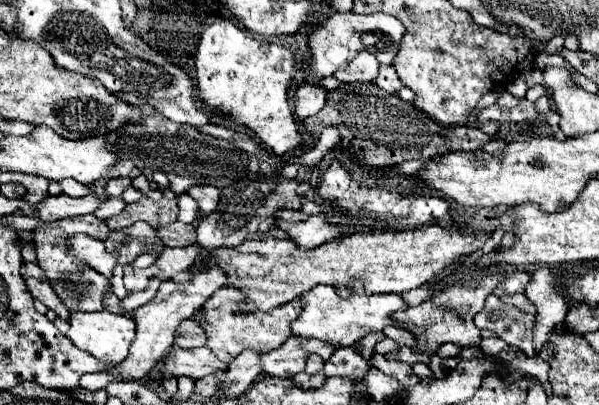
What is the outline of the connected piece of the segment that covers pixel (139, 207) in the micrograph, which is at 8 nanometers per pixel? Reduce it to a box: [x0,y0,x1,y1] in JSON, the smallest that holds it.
[105,198,177,230]

